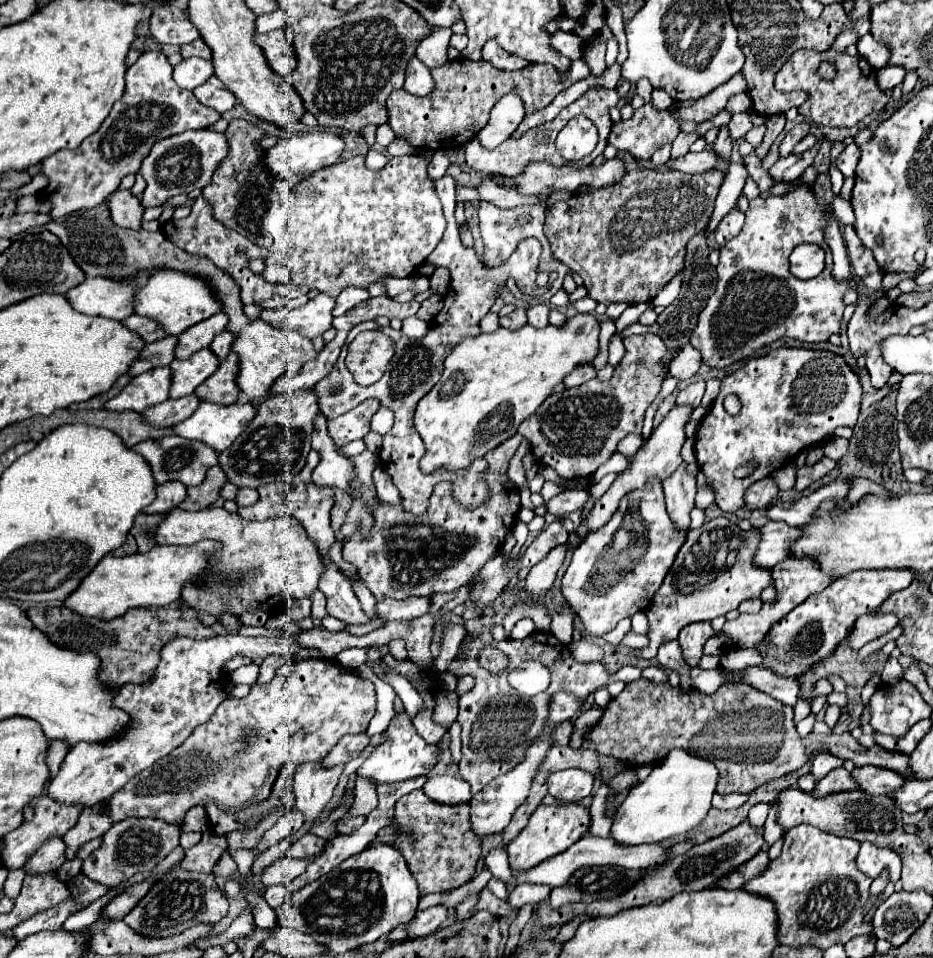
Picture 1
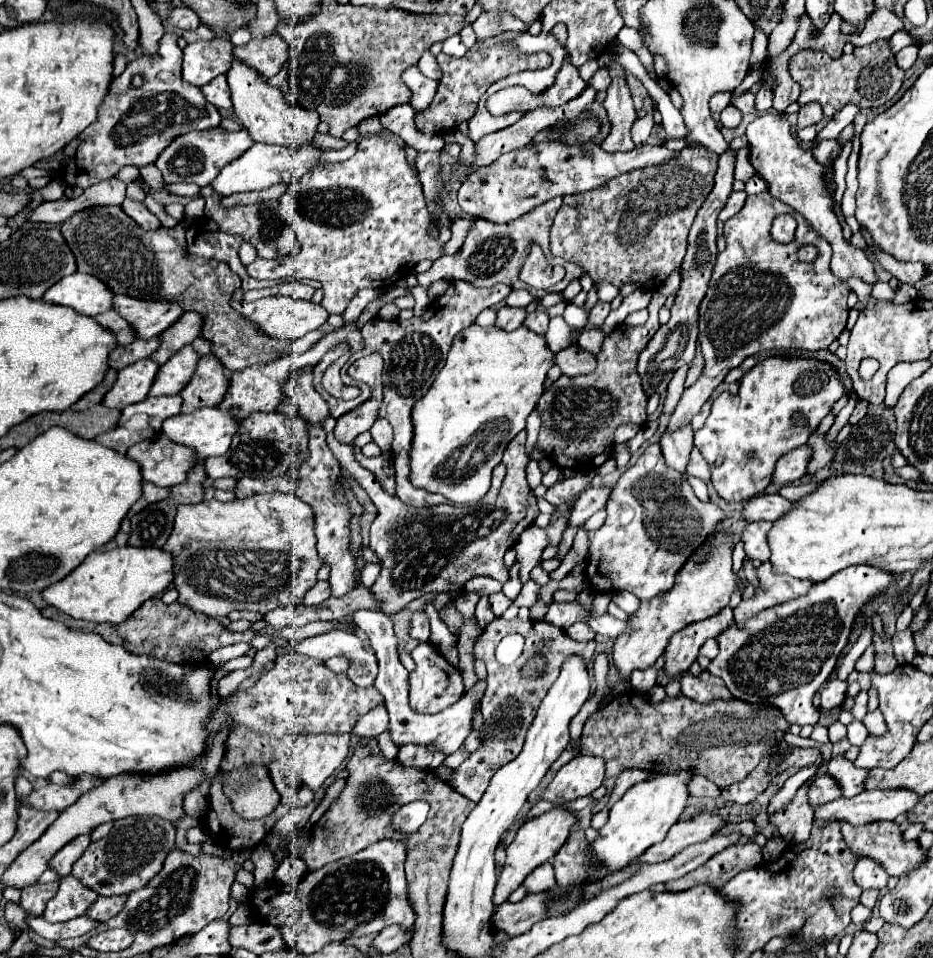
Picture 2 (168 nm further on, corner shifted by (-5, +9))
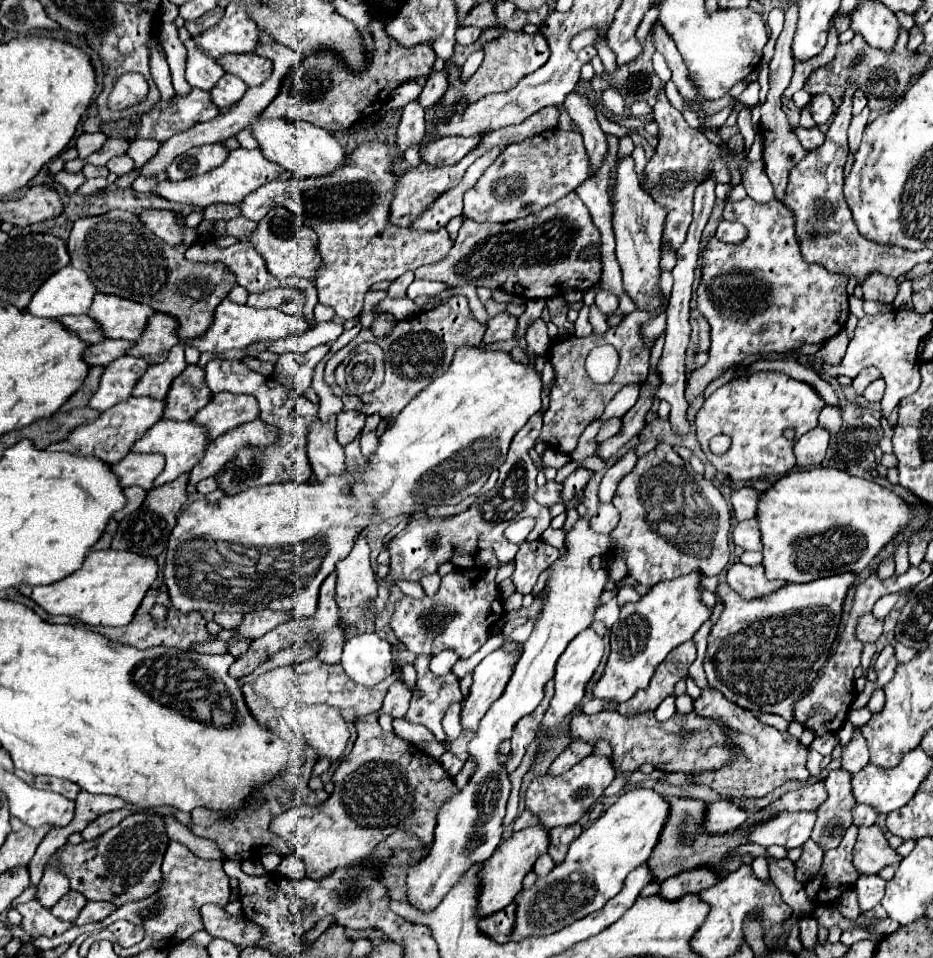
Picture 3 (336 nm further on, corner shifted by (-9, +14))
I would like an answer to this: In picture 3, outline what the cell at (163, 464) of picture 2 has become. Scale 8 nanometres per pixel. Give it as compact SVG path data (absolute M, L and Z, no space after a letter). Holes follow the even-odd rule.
M127 454L119 464L111 466L111 470L123 488L135 484L151 490L155 476L163 470L163 462L165 460L161 454Z

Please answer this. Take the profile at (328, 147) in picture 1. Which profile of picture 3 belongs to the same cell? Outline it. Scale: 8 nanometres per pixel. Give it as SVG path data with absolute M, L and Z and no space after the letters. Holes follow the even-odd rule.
M237 148L237 150L229 152L229 156L223 164L209 170L207 174L193 176L193 178L187 178L187 180L181 180L181 182L169 182L169 180L159 182L151 194L161 196L161 198L171 200L171 202L179 202L179 204L187 204L187 206L195 206L195 208L205 210L213 204L239 204L247 194L251 194L259 186L263 186L271 180L277 180L277 176L281 172L283 172L283 168L277 166L277 164L271 164L261 154L261 150Z

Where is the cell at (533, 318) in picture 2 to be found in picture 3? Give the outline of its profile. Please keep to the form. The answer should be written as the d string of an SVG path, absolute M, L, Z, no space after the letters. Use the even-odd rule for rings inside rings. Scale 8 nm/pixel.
M539 318L535 324L529 326L527 330L527 356L539 356L539 354L547 354L549 350L549 336L547 336L547 326L545 322Z

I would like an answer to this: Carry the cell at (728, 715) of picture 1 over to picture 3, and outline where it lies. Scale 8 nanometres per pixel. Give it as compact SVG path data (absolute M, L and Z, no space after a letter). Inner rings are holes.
M603 710L599 714L575 714L569 722L569 738L573 742L607 740L613 748L613 768L619 772L633 772L641 764L649 762L663 772L699 774L703 770L717 770L733 758L733 748L727 746L719 724L705 720L695 712L681 716L675 714L667 722L659 722L653 712L637 714L633 718L619 716L615 710Z

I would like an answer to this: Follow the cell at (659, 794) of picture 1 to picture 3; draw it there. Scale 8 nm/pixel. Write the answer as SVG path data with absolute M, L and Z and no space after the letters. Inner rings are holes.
M637 788L623 794L609 810L603 812L601 818L571 842L563 864L555 864L547 876L537 878L531 888L517 894L515 928L511 930L509 940L547 936L601 910L621 892L627 874L647 862L659 840L667 814L667 802L651 788Z

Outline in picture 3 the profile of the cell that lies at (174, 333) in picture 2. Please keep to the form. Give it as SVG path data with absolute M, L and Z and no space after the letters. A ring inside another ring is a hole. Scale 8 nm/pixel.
M155 312L151 320L147 320L147 328L143 330L143 336L127 350L129 356L137 356L147 360L147 364L157 364L163 362L169 354L169 350L179 344L179 336L175 334L177 322L167 316Z

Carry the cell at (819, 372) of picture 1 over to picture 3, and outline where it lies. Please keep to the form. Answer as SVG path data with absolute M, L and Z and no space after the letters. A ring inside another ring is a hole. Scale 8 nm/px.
M757 372L747 378L735 378L705 398L695 418L697 440L711 464L733 482L783 476L795 468L795 440L817 426L823 406L825 402L805 382L797 382L781 372ZM789 426L795 428L793 440L783 436L783 430ZM717 434L731 438L729 450L721 456L709 450L709 440Z

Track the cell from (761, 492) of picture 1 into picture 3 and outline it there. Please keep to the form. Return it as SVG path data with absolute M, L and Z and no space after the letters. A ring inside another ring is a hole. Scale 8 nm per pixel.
M823 426L813 428L805 436L801 436L795 442L795 456L797 456L797 468L811 468L821 464L825 458L825 450L829 444L829 432Z

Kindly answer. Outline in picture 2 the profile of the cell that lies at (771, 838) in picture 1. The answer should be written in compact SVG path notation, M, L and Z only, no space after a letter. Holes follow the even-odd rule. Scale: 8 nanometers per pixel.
M809 765L809 767L803 767L799 769L795 775L791 775L783 787L779 787L779 791L773 795L773 799L769 801L769 807L767 807L767 815L771 817L773 813L777 813L779 809L787 807L791 801L793 801L793 795L797 793L797 789L815 773L815 769Z

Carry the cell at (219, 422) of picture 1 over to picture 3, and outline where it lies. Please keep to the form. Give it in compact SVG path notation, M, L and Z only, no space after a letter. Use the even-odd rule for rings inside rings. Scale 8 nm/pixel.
M159 420L139 440L135 440L135 444L131 446L131 452L139 452L139 454L163 454L165 456L165 468L163 468L163 472L153 482L153 486L161 486L161 484L173 482L179 474L189 472L203 458L203 452L205 452L207 444L209 444L207 430L203 426L193 424L193 422Z

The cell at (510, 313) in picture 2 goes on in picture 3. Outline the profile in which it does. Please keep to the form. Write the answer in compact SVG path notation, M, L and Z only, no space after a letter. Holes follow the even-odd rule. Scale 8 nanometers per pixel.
M501 312L487 324L487 332L483 336L483 342L497 342L497 340L511 340L513 332L517 328L517 318Z

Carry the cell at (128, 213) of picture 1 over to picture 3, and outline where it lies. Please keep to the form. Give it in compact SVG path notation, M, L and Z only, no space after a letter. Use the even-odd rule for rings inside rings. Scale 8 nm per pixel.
M145 210L141 214L143 224L159 236L163 242L175 246L183 244L183 224L177 220L177 216L169 210Z

